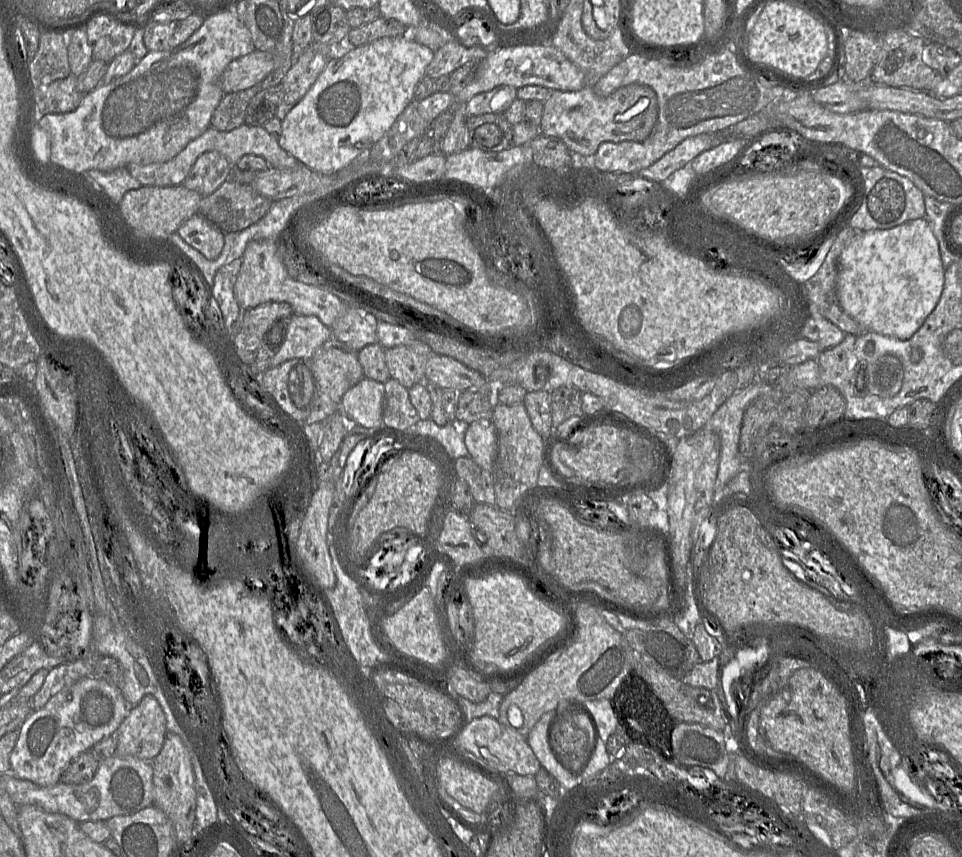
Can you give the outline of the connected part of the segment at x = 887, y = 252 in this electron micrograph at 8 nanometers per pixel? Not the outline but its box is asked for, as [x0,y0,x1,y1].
[836,218,944,340]

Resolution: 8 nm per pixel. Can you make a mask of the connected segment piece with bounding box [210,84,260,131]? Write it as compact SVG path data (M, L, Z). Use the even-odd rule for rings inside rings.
M260 84L248 89L225 94L216 107L210 126L220 131L230 131L245 122L245 112L250 100L260 91Z

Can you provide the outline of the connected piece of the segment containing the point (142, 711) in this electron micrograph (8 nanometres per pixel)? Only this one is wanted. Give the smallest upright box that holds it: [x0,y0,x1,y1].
[115,695,166,760]

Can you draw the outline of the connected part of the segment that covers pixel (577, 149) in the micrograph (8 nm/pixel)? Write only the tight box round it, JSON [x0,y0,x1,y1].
[540,83,658,155]

